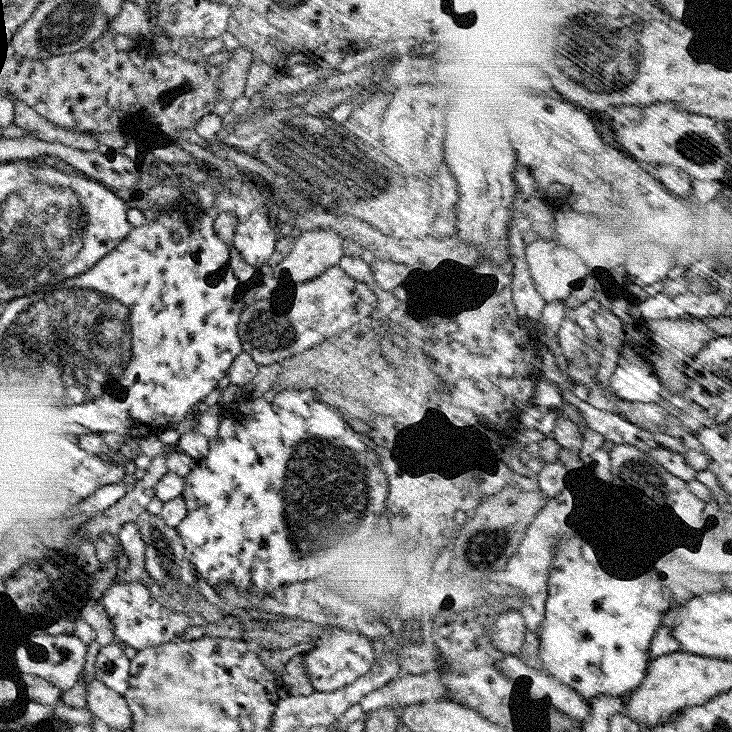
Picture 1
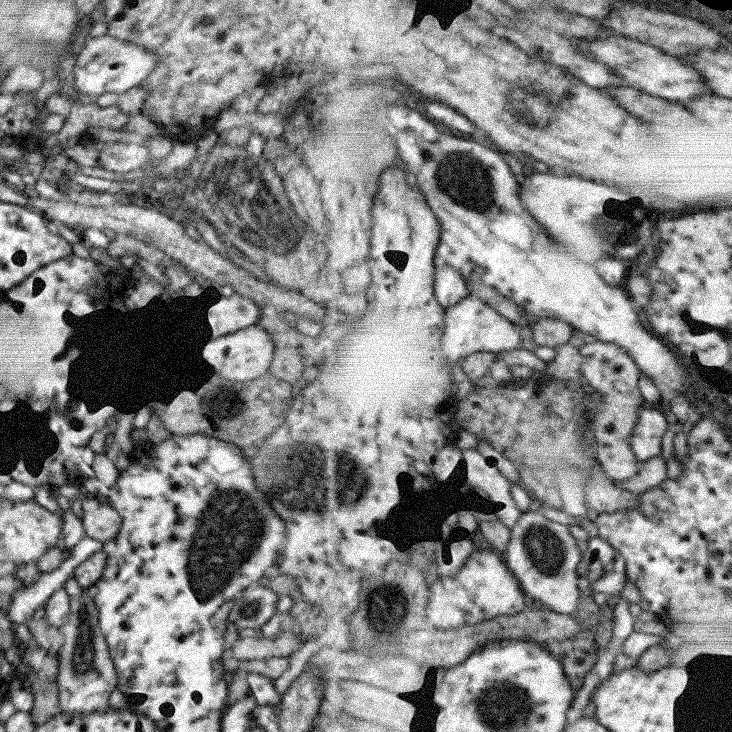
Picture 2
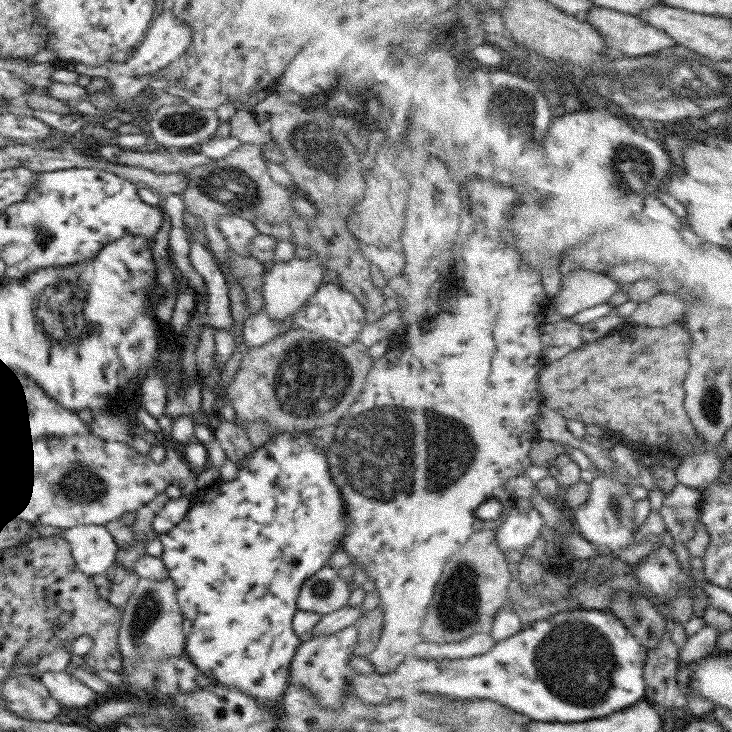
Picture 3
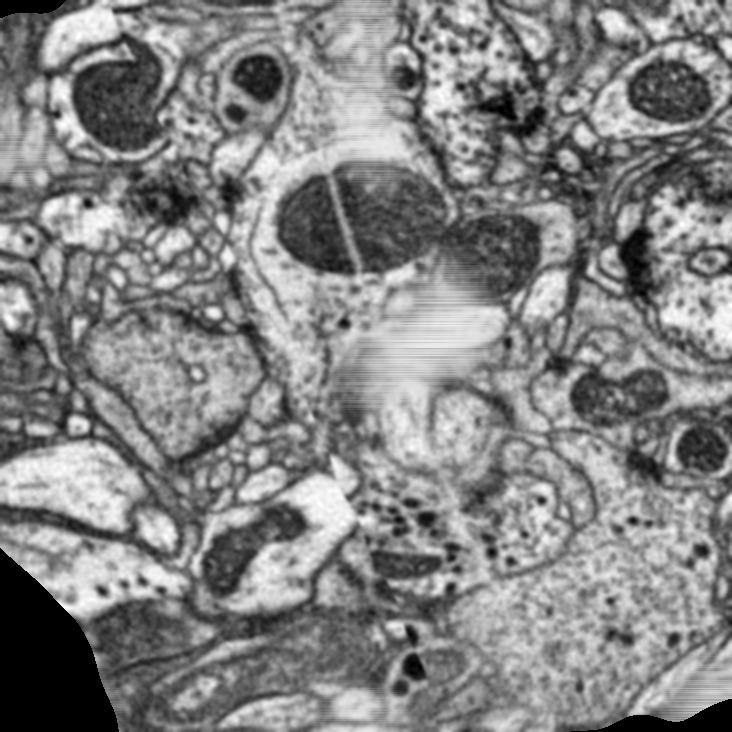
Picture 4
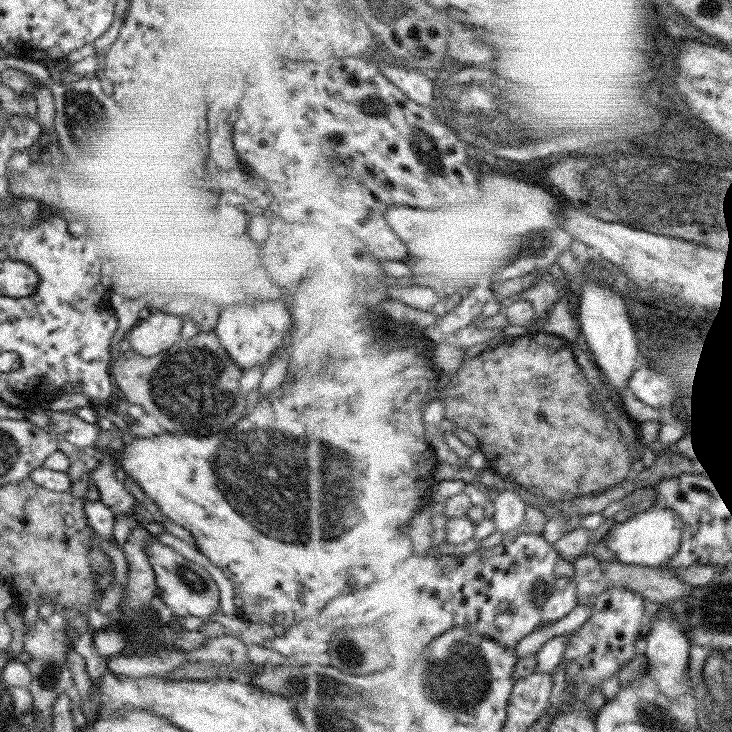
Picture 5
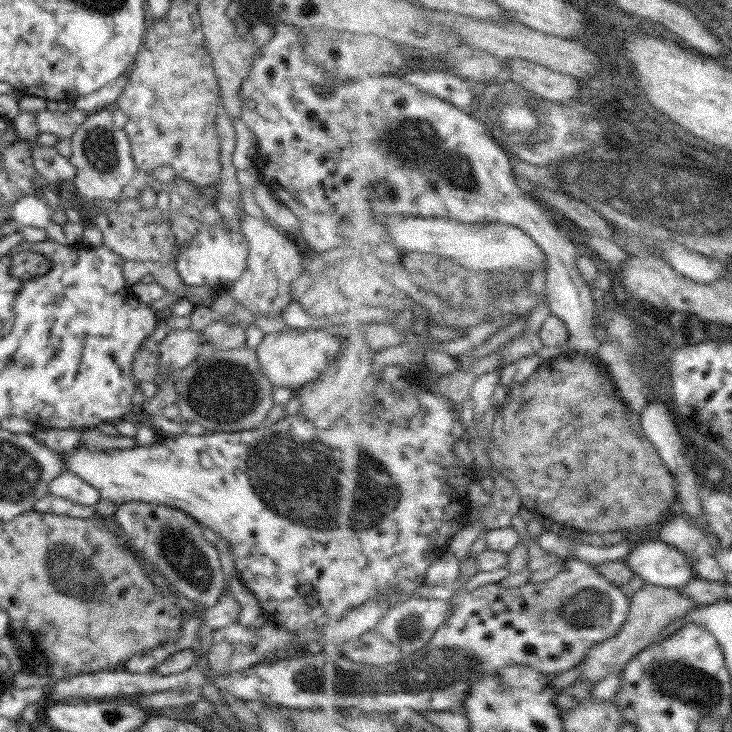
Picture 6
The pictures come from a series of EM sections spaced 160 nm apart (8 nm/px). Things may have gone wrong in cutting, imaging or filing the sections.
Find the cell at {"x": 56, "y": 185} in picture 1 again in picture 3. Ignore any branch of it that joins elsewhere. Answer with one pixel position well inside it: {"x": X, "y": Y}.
{"x": 78, "y": 209}

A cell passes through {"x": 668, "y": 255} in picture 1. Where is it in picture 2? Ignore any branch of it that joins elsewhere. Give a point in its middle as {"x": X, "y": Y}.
{"x": 551, "y": 333}

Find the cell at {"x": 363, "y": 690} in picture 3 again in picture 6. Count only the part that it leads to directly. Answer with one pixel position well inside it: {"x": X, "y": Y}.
{"x": 511, "y": 712}

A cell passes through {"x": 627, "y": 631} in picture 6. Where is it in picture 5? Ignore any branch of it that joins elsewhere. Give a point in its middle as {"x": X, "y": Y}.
{"x": 662, "y": 586}

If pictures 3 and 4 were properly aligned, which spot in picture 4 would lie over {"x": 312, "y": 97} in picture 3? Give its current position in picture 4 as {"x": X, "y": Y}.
{"x": 546, "y": 519}

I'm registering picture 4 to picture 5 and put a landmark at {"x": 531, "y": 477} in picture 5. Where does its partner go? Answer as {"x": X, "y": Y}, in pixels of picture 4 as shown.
{"x": 151, "y": 302}

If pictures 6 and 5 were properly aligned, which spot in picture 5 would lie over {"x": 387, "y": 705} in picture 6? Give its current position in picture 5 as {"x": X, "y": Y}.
{"x": 368, "y": 717}

